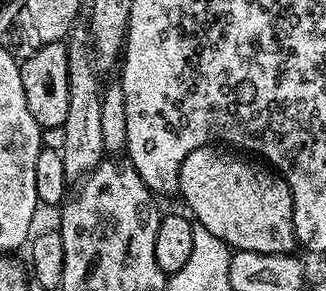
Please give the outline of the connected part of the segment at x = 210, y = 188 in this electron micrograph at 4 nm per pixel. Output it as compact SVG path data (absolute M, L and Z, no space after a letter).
M225 146L191 150L179 170L179 196L185 199L192 219L211 230L230 249L259 254L292 253L298 242L293 229L293 195L287 182L272 167L244 158L249 159Z

